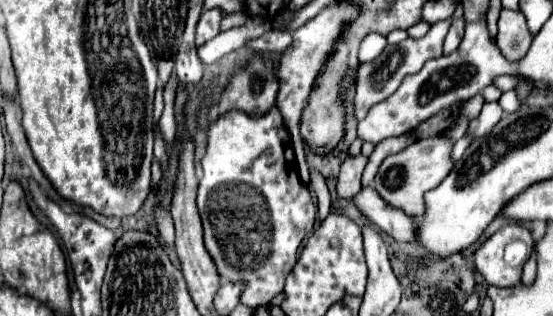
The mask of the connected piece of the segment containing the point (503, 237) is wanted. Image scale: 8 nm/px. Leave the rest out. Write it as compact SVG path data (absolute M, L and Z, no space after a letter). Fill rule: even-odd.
M506 225L476 249L474 267L482 275L484 283L494 287L512 287L520 283L522 267L512 267L504 261L504 247L516 239L524 241L528 247L534 245L528 229L520 225Z

